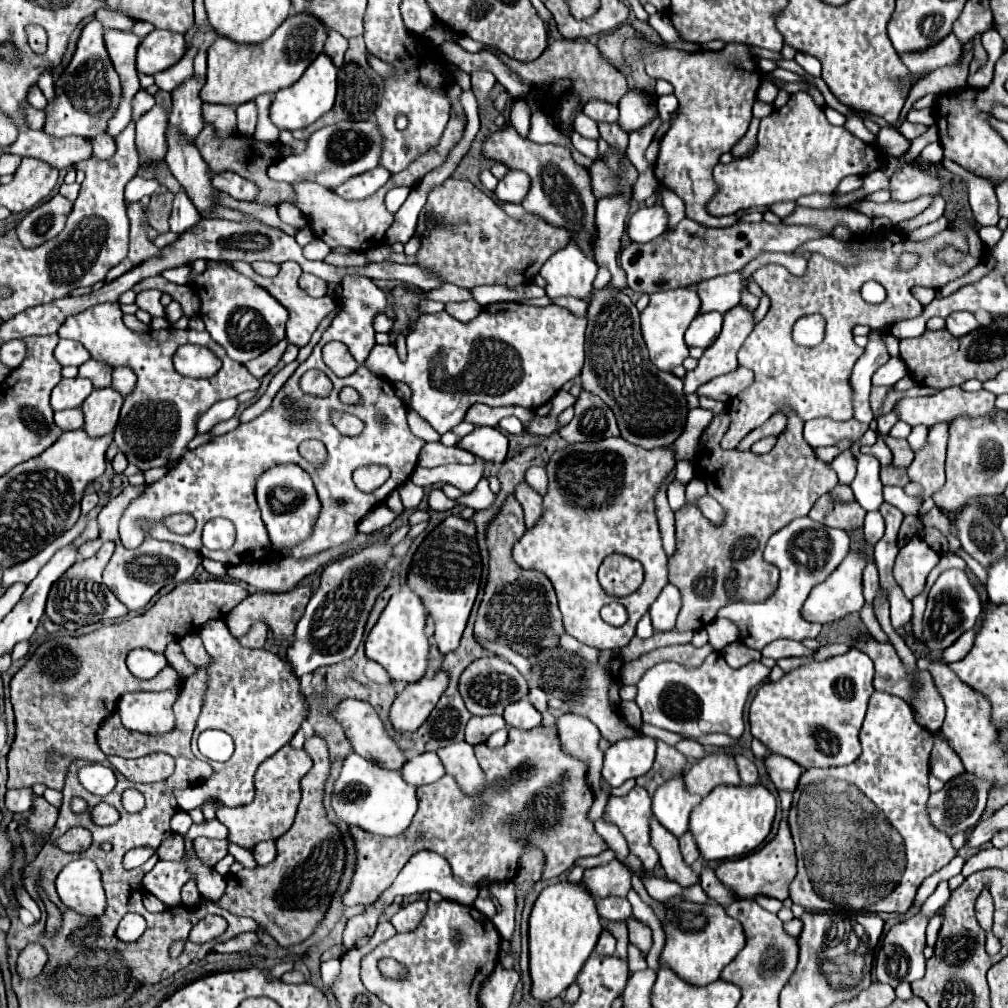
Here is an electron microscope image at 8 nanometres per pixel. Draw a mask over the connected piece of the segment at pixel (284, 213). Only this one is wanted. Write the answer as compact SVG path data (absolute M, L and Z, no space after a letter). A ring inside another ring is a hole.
M289 202L279 204L279 216L281 216L283 222L287 222L287 224L291 224L291 226L307 224L307 220L301 216L301 212L299 212L293 204L289 204Z

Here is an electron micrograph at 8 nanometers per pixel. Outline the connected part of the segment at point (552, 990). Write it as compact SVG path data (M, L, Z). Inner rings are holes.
M557 882L547 886L535 900L529 918L529 974L531 974L531 996L537 1002L549 1002L567 990L575 980L585 960L593 952L599 934L601 918L595 908L595 898L587 888L569 882Z

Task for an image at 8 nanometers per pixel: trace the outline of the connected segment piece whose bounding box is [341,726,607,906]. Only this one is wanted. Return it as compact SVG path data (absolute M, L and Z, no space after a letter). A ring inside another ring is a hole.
M537 726L531 730L509 730L509 740L501 748L487 748L485 744L475 746L477 760L487 776L487 792L483 796L463 796L463 792L455 790L455 780L451 776L443 776L441 780L419 786L417 798L419 798L419 810L415 814L415 820L411 822L411 828L403 832L401 836L371 836L369 832L363 832L361 828L349 828L349 834L355 840L355 872L351 878L351 884L347 892L343 894L341 902L345 906L369 906L373 904L397 878L401 868L407 864L407 860L419 852L419 850L431 850L441 854L453 868L453 876L467 884L479 884L483 878L489 878L489 882L507 882L513 880L519 866L519 856L523 852L523 838L529 838L529 842L537 844L545 852L545 872L543 880L555 878L569 870L573 862L581 856L597 856L601 854L607 844L601 840L601 836L595 832L593 822L587 818L587 812L593 804L593 792L585 784L585 772L587 766L573 756L567 756L559 748L559 738L555 732L555 726Z

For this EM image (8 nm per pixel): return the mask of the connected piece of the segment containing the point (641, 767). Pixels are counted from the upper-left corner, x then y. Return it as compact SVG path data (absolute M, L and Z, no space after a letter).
M635 736L619 740L605 752L603 780L609 786L621 786L629 778L647 774L655 760L655 738Z

